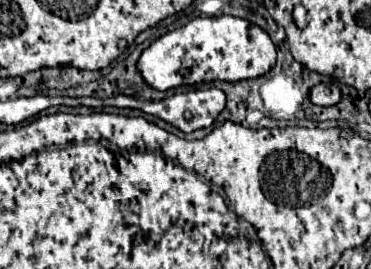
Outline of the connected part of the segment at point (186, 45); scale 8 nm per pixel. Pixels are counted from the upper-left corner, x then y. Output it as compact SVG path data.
M197 17L185 27L171 31L147 47L137 61L143 79L159 91L203 81L243 81L267 75L277 61L277 49L271 37L257 25L231 17Z

